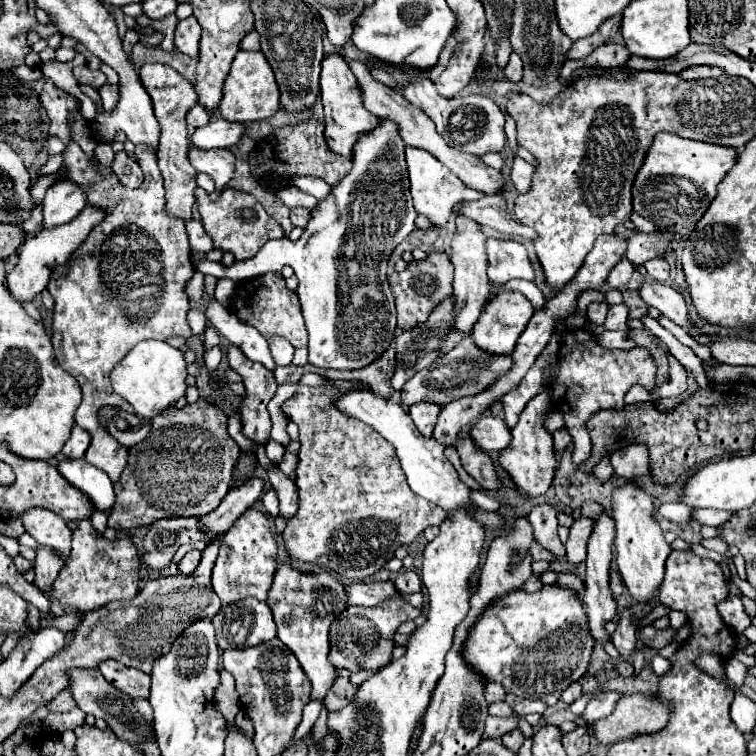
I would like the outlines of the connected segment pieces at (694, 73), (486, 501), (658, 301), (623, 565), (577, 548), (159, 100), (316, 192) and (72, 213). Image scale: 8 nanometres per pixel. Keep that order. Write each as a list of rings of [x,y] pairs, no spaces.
[[[694,65],[694,67],[688,67],[684,69],[682,73],[678,73],[682,79],[690,81],[690,79],[706,79],[706,77],[718,77],[722,75],[724,71],[718,69],[718,67],[710,67],[710,65]]]
[[[472,491],[470,493],[470,501],[474,501],[474,505],[478,505],[478,509],[486,509],[486,511],[496,511],[500,507],[498,501],[494,501],[488,495],[482,495],[480,491]]]
[[[644,281],[642,287],[638,287],[638,291],[640,291],[640,297],[650,307],[656,307],[662,315],[666,315],[668,319],[678,323],[688,333],[694,331],[694,327],[690,327],[690,321],[688,321],[688,309],[686,309],[684,297],[676,289],[664,285],[664,283],[648,283],[648,281]]]
[[[626,483],[614,493],[612,513],[616,521],[616,555],[618,555],[618,569],[622,581],[630,595],[638,601],[648,605],[656,595],[662,579],[664,579],[664,563],[670,555],[670,545],[664,541],[664,533],[656,519],[652,517],[654,505],[652,497],[642,491],[636,483]]]
[[[582,515],[570,527],[570,537],[568,537],[568,543],[564,545],[566,547],[566,559],[570,565],[582,563],[586,559],[586,543],[588,543],[592,529],[594,529],[594,519],[582,517]]]
[[[144,65],[140,67],[140,79],[146,87],[148,95],[152,97],[154,115],[160,123],[160,145],[158,145],[158,167],[164,177],[164,189],[166,189],[166,213],[172,217],[178,217],[182,221],[192,219],[192,207],[194,207],[194,189],[196,189],[196,171],[188,161],[188,147],[190,137],[186,131],[186,113],[192,109],[198,101],[198,95],[188,79],[184,79],[176,69],[168,65]]]
[[[298,177],[294,181],[294,185],[302,191],[314,195],[316,199],[326,199],[330,195],[330,185],[324,183],[322,179],[318,179],[318,177]]]
[[[62,179],[48,187],[42,209],[44,209],[44,227],[54,227],[72,221],[86,207],[86,191],[70,181]]]

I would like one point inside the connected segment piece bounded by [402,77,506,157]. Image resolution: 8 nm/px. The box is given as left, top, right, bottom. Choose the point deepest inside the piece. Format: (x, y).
(475, 124)

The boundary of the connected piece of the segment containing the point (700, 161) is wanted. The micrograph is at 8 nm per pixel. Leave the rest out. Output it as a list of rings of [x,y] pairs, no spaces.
[[[658,133],[646,151],[646,163],[634,179],[634,211],[652,221],[662,231],[686,235],[716,195],[716,185],[734,167],[736,151],[722,145],[702,143],[678,137],[674,133]]]

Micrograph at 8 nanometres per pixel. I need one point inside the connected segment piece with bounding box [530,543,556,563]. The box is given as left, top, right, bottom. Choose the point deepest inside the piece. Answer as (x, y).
(538, 552)

